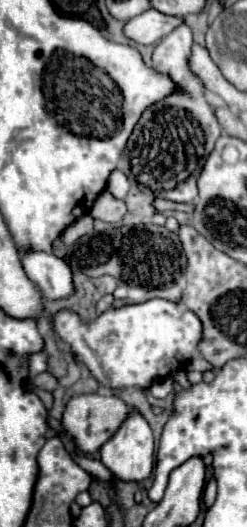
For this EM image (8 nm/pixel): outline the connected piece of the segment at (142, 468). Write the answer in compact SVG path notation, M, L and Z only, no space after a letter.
M132 412L118 432L100 448L102 464L112 472L112 476L120 482L142 482L150 478L154 470L154 436L148 422L140 416L140 412Z

